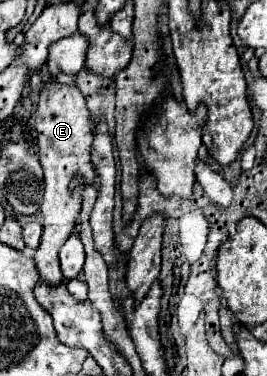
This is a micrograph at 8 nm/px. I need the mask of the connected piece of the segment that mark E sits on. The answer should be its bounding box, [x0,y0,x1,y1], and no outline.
[36,73,94,284]

